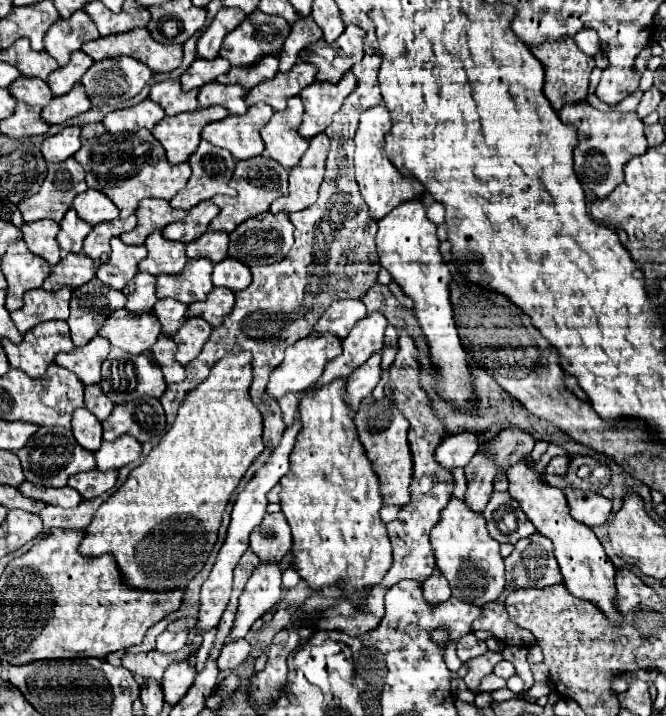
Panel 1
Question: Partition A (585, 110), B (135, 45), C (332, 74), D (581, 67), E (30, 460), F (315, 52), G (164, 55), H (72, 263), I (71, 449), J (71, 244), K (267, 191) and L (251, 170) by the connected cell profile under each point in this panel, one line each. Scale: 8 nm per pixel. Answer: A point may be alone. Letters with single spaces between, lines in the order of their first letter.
A
B G
C F
D
E I
H
J
K L

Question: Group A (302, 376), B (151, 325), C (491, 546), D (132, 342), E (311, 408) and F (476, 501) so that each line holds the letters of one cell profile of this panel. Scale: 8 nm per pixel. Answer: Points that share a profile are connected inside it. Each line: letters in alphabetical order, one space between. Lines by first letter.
A
B D
C
E
F

